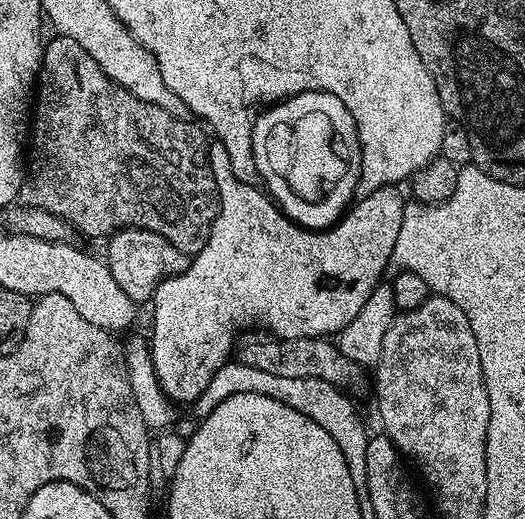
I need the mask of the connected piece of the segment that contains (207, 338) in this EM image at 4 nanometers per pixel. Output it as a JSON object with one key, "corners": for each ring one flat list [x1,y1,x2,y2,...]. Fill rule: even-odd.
{"corners":[[212,144,210,151,211,170,219,192,219,214,214,227,211,228,211,234,205,243,205,247,191,257,191,266,184,273,178,273,176,277,165,279,155,289,153,298,153,306,155,305,155,334,152,335,151,339,149,338,149,348,156,368,156,377,159,379,164,394,170,402,178,403,180,401,181,404,187,406,190,406,206,391,213,379,213,375,217,375,220,367,232,360,233,350,237,345,237,337,235,341,235,325,251,325,247,327,262,327,267,331,277,331,278,336,285,339,297,339,298,337,327,339,332,335,338,335,346,325,353,323,357,311,361,311,361,307,365,307,365,299,369,299,369,295,374,291,376,285,384,280,383,272,386,271,391,257,396,256,395,244,397,243,397,234,401,231,401,215,405,204,405,198,398,193,400,190,396,186,386,185,377,191,373,191,373,195,358,198,346,210,345,216,336,221,331,228,321,230,303,228,297,222,288,218,280,209,280,206,262,188,249,183,241,183,241,179,237,179,237,175,233,171,233,163,229,159,229,151,225,151,222,144]]}

